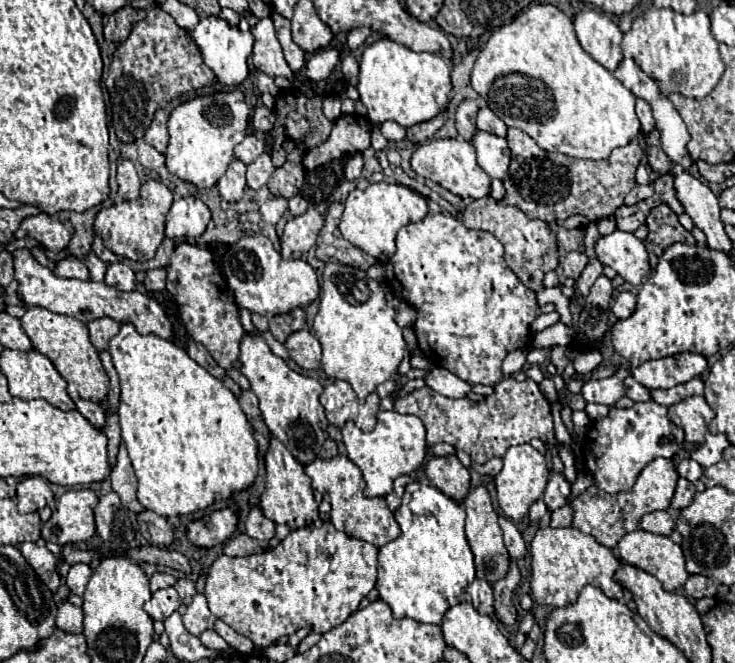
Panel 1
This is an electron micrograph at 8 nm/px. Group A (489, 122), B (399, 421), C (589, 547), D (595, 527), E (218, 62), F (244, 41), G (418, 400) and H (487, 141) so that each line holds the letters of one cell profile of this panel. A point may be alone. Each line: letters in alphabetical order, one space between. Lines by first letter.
A
B
C
D
E F
G
H

